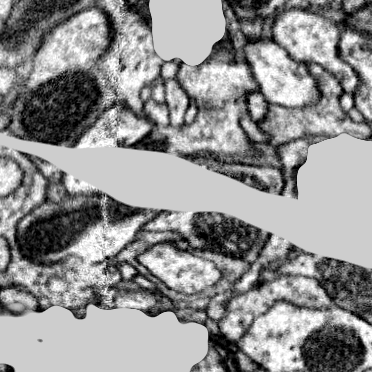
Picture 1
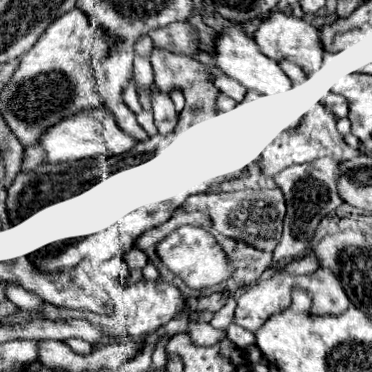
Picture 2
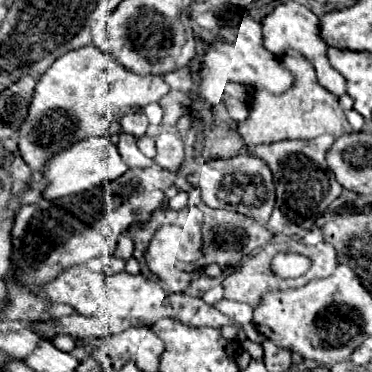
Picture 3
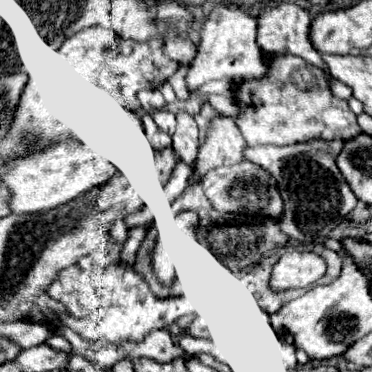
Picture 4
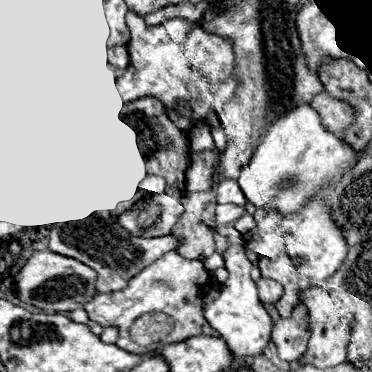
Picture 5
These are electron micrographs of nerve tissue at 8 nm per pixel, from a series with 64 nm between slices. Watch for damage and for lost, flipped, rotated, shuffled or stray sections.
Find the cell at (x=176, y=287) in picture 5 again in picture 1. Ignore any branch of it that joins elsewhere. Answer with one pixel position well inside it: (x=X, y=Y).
(x=325, y=117)

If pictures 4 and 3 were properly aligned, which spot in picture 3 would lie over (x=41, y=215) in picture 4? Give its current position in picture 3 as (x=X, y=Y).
(x=59, y=208)

